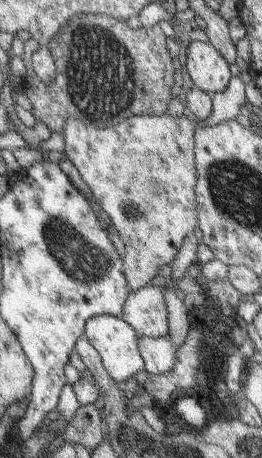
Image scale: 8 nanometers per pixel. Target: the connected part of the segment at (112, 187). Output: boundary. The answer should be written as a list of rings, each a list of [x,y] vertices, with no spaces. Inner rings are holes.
[[[162,114],[127,117],[111,126],[95,126],[75,119],[65,119],[62,129],[63,152],[77,170],[91,195],[98,201],[103,216],[115,228],[124,251],[123,277],[128,292],[148,286],[157,271],[173,261],[183,245],[183,237],[195,231],[195,169],[193,169],[193,119]]]

